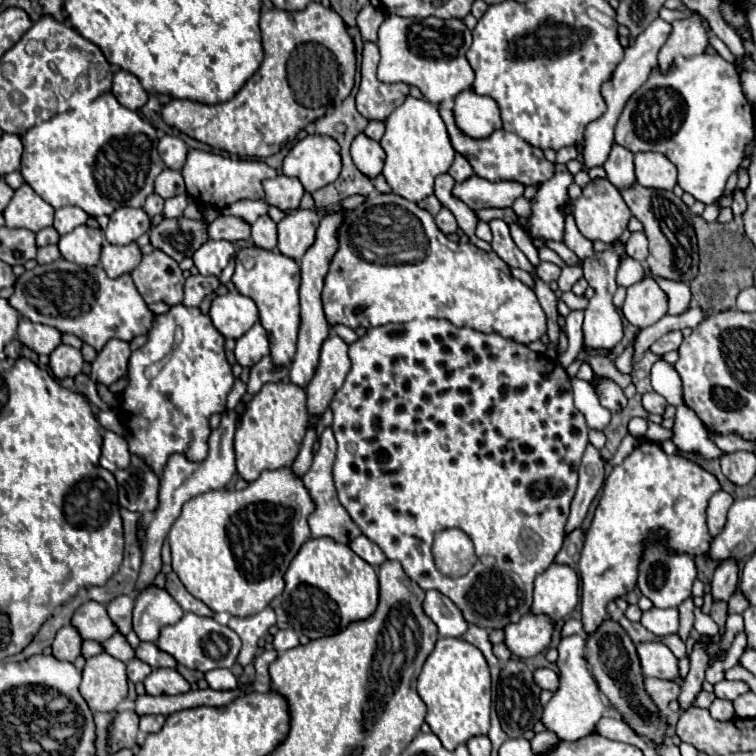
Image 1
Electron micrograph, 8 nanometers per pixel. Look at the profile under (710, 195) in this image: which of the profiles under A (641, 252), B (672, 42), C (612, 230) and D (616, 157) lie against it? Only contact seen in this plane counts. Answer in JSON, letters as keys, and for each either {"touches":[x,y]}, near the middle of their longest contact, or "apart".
{"A":"apart","B":{"touches":[676,58]},"C":"apart","D":{"touches":[624,147]}}

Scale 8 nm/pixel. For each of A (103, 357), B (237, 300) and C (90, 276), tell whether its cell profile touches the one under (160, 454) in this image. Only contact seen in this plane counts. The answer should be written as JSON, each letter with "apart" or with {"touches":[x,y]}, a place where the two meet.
{"A":{"touches":[127,363]},"B":{"touches":[216,327]},"C":{"touches":[150,324]}}

